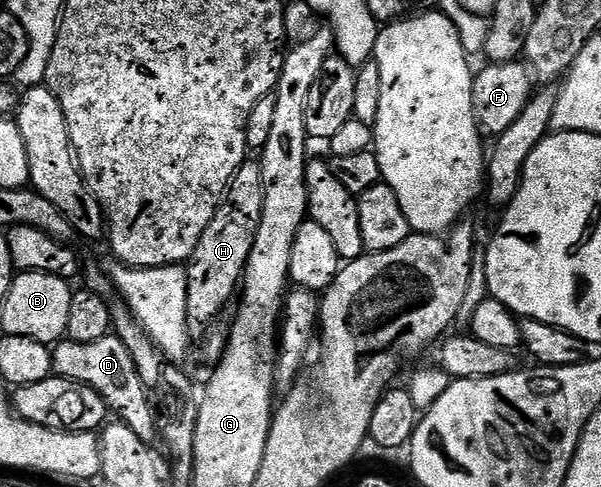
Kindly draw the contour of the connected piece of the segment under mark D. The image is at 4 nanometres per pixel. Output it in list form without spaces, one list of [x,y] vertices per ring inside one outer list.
[[[116,334],[99,338],[99,342],[75,342],[65,338],[52,349],[53,375],[65,380],[74,380],[94,388],[104,398],[106,409],[113,412],[120,423],[125,424],[142,440],[153,442],[158,439],[157,417],[155,409],[149,402],[149,394],[139,378],[139,370],[131,358],[131,350],[123,346]]]

